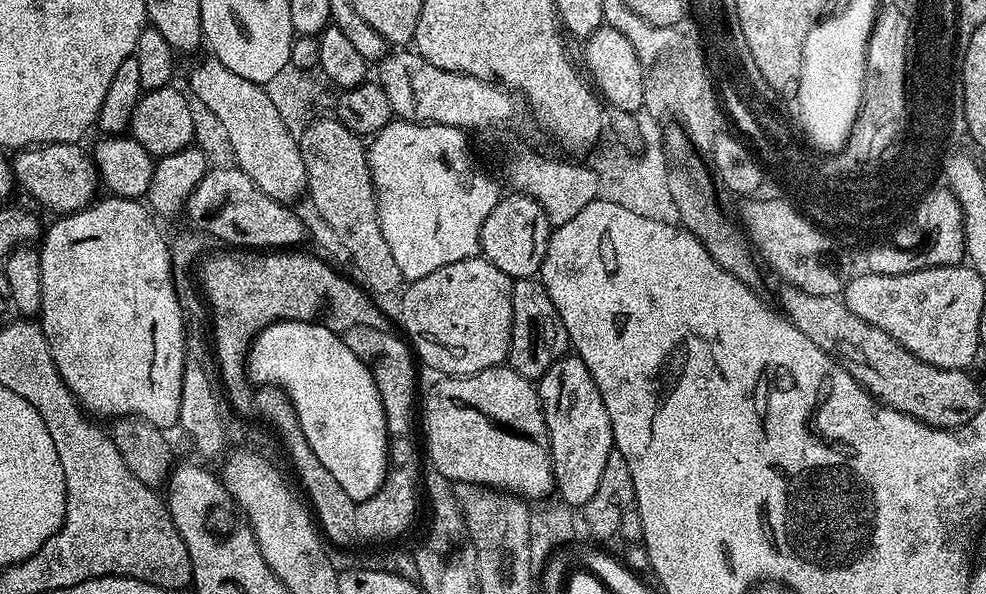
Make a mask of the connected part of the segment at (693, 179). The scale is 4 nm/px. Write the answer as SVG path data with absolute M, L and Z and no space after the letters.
M696 160L690 161L688 165L680 164L677 168L675 165L669 171L671 197L678 206L680 224L698 237L702 246L706 246L706 250L714 258L714 262L718 262L718 266L722 266L722 270L734 274L734 278L738 278L738 282L753 286L759 285L760 268L750 256L745 242L736 233L731 222L724 220L720 204L712 192L711 181L713 182L713 179L710 177L709 169L707 172Z

